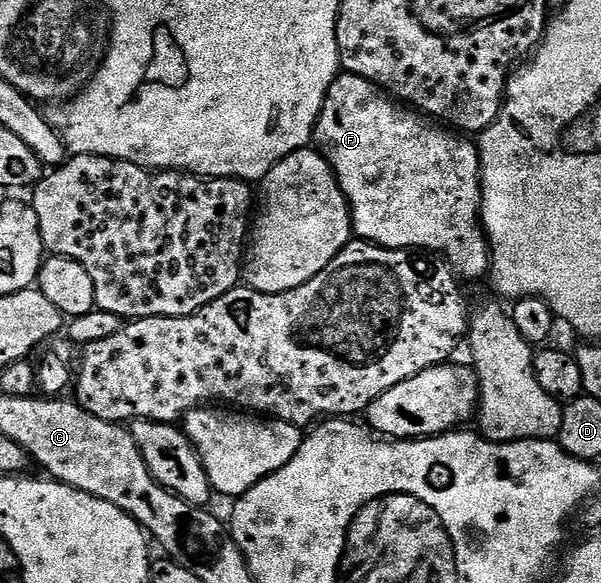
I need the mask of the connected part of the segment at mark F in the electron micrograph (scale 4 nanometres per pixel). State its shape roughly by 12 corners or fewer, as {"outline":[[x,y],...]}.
{"outline":[[337,74],[314,142],[357,239],[490,270],[480,151]]}

